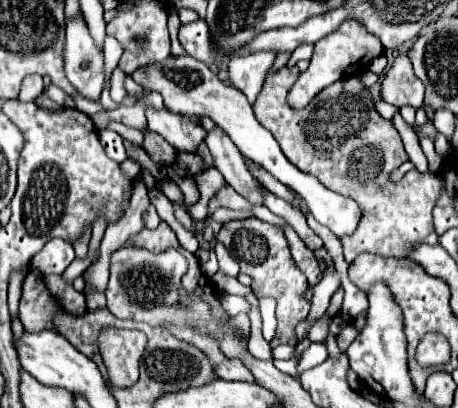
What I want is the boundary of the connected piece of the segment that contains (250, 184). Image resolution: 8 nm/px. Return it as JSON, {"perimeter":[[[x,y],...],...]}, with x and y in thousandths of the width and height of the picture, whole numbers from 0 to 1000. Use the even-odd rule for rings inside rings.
{"perimeter":[[[472,314],[454,324],[450,358],[459,363],[459,377],[467,387],[467,412],[480,417],[489,441],[533,485],[541,485],[555,500],[572,500],[572,475],[563,471],[568,451],[550,436],[533,402],[533,382],[520,373],[511,348],[493,333],[485,314]]]}

